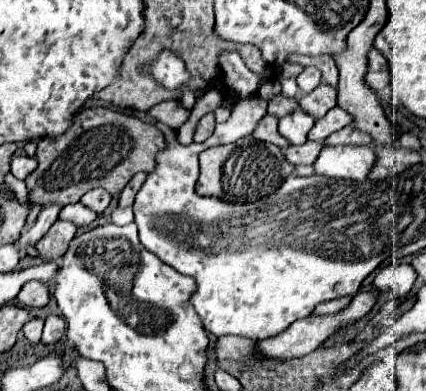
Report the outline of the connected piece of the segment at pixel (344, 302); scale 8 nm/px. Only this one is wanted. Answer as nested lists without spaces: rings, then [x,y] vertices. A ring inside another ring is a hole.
[[[344,296],[341,299],[333,299],[333,301],[327,301],[327,303],[321,303],[315,307],[315,315],[331,315],[331,313],[337,313],[341,309],[345,309],[351,303],[353,296]]]

